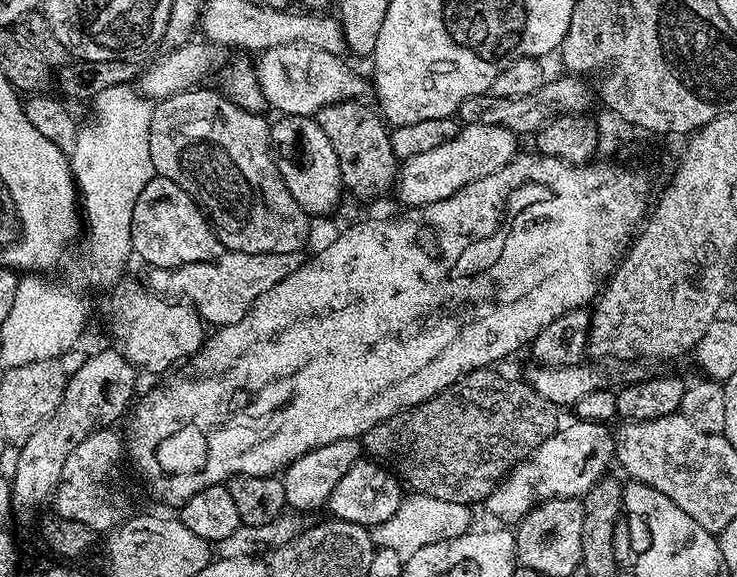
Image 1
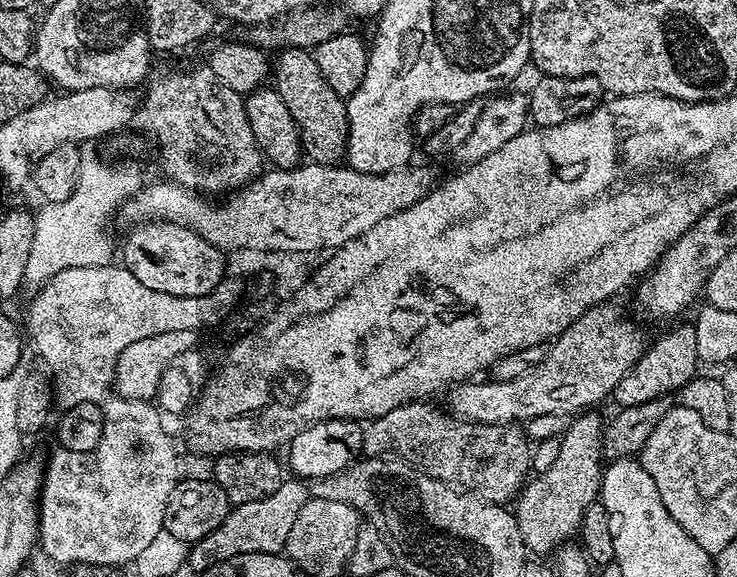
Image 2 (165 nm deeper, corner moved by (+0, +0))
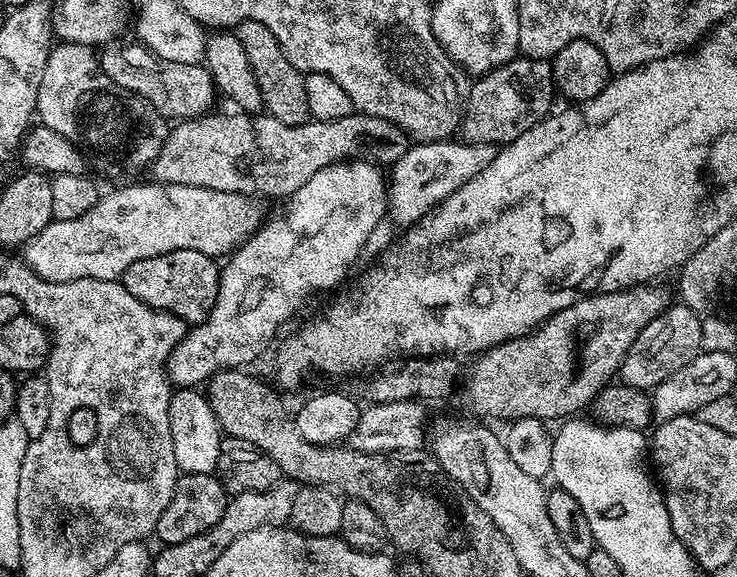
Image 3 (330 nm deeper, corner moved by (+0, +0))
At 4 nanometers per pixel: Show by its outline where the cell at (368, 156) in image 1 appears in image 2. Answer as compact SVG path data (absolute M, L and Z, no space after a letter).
M284 48L274 60L274 87L286 102L290 118L300 131L303 155L313 164L339 165L348 151L348 105L345 97L330 90L322 70L318 70L315 55L307 48Z

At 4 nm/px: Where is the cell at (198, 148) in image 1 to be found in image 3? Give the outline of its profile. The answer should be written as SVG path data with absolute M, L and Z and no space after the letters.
M109 42L103 45L102 51L98 56L100 68L116 83L116 87L125 93L137 92L141 101L147 102L165 118L195 118L205 115L209 111L208 108L212 104L212 99L217 99L218 93L216 85L212 83L212 76L203 63L183 64L182 62L166 62L162 58L158 58L153 52L144 47L139 42L133 42L123 48L120 42Z

